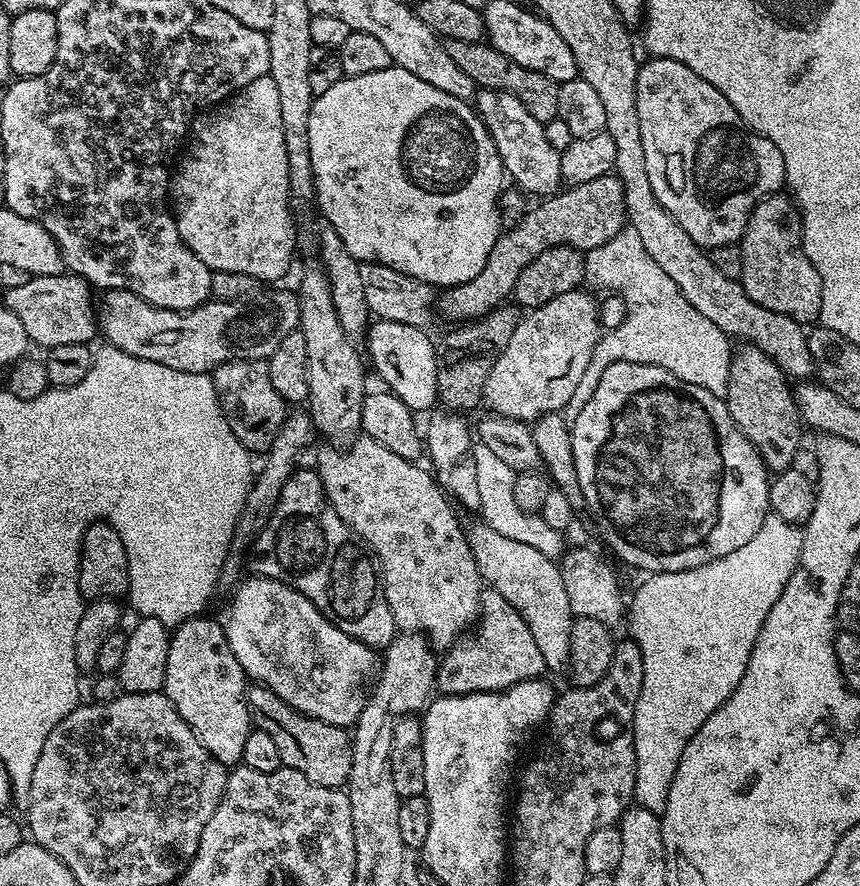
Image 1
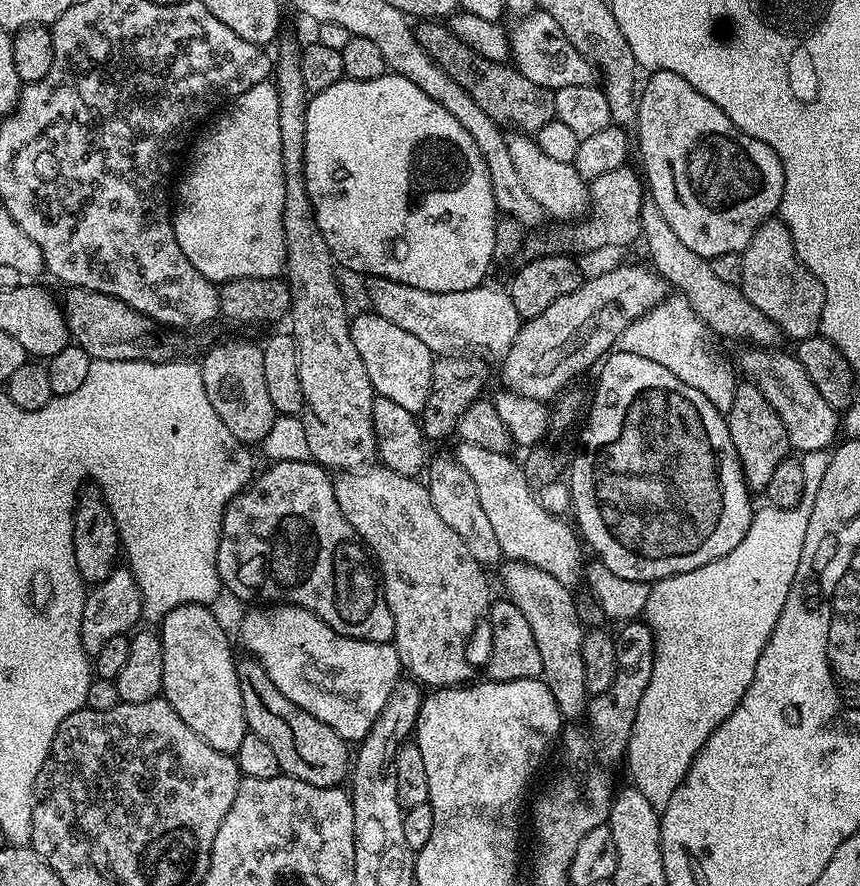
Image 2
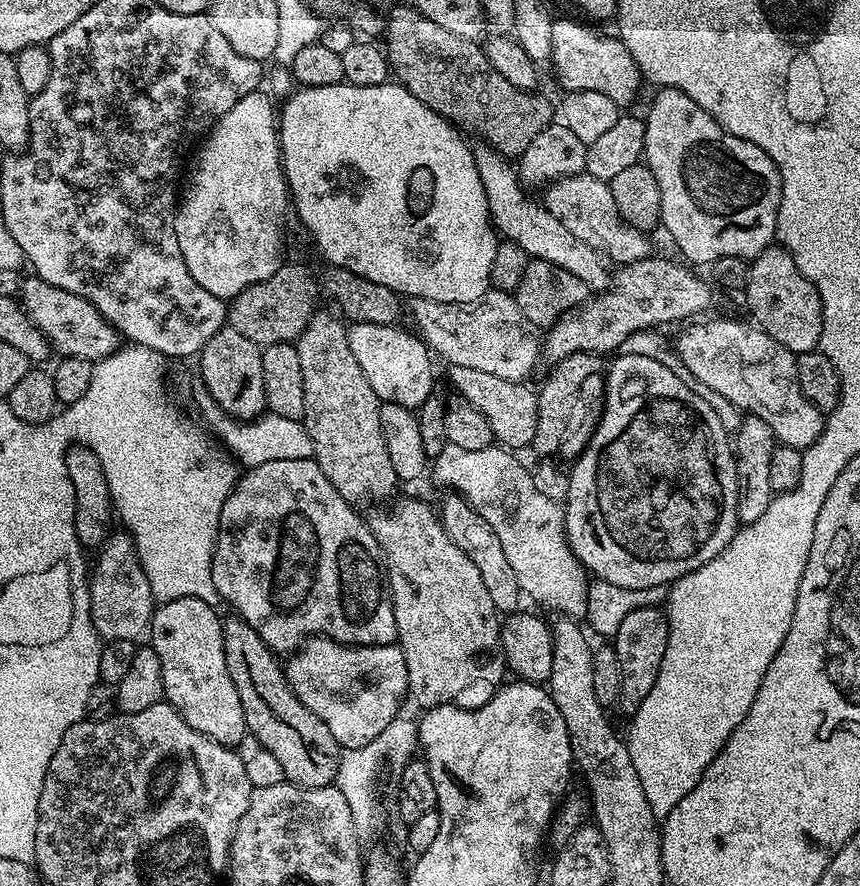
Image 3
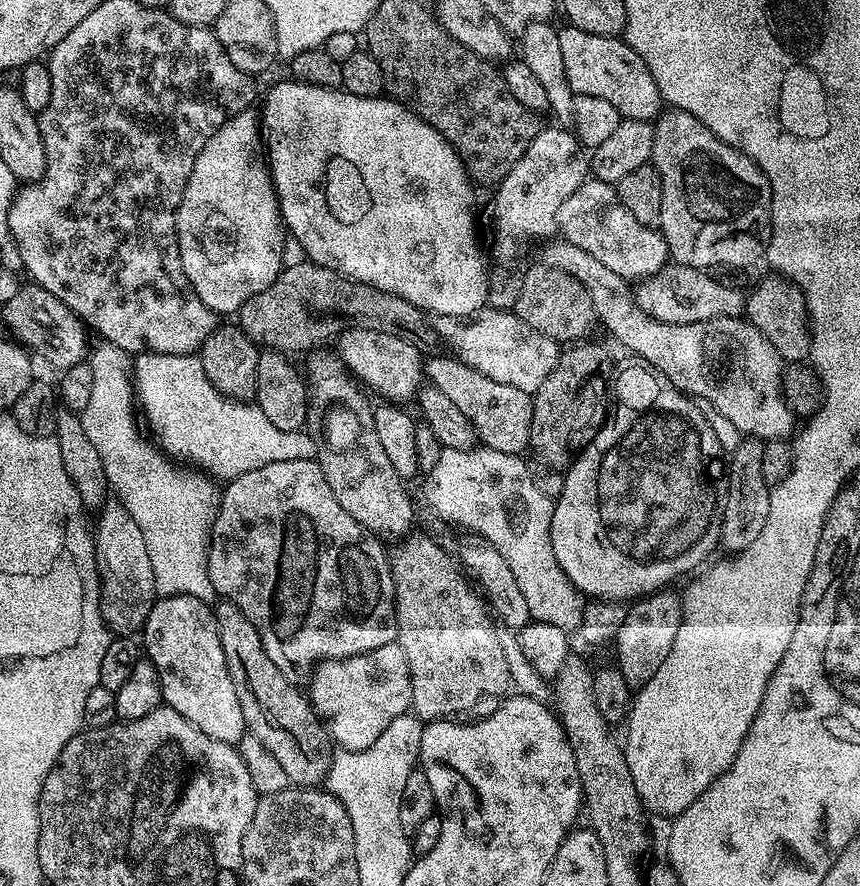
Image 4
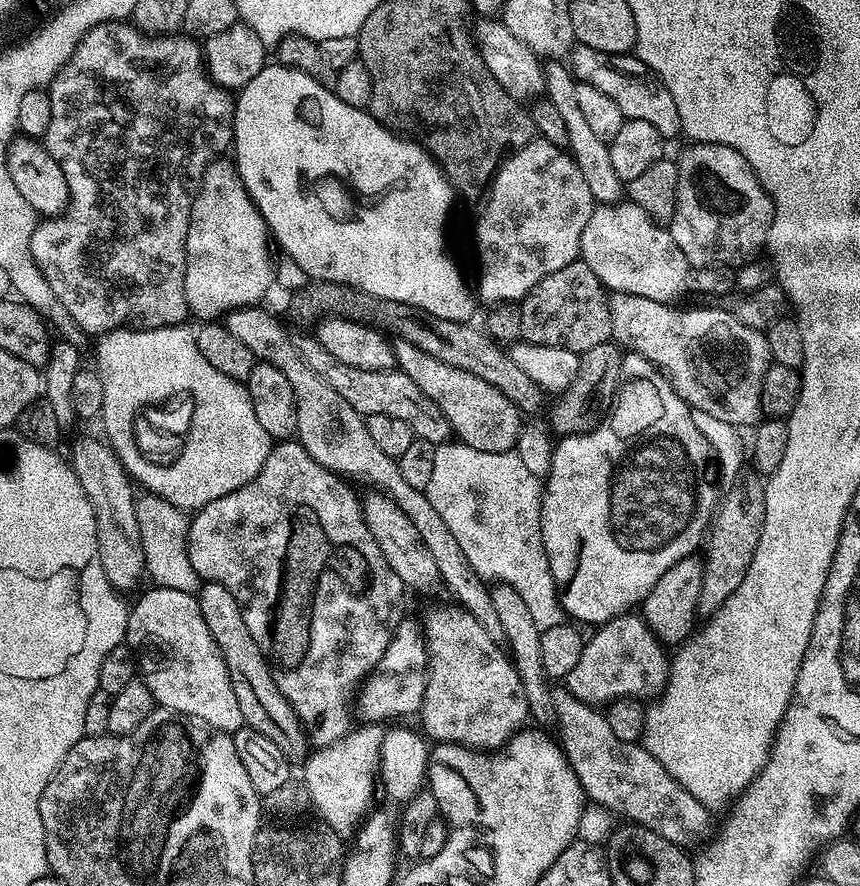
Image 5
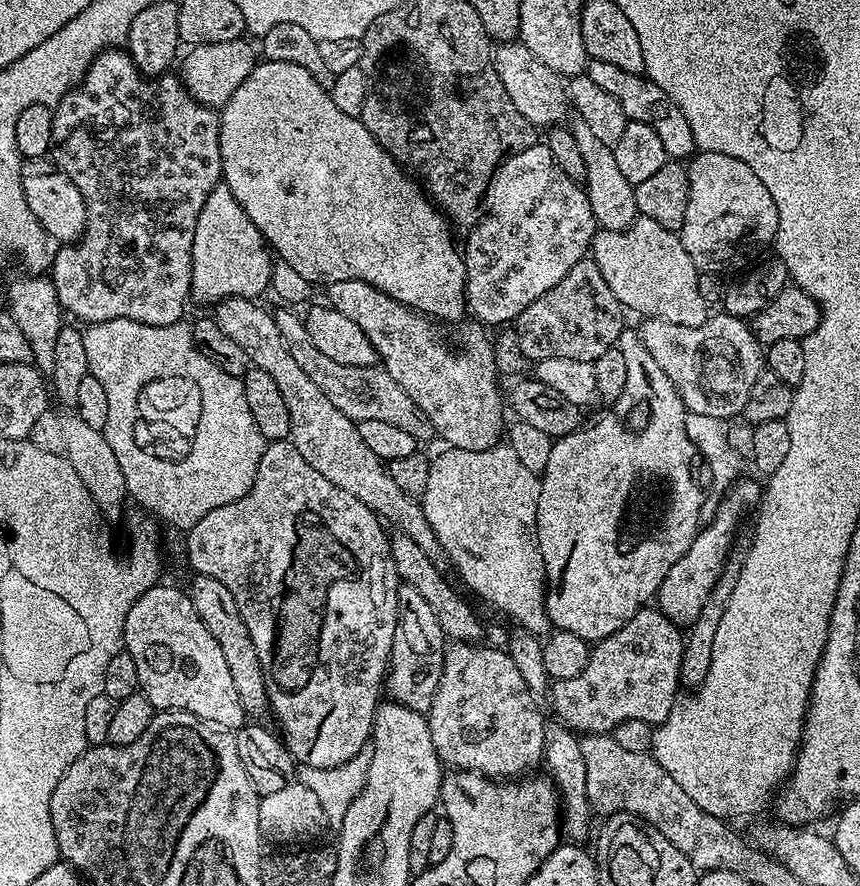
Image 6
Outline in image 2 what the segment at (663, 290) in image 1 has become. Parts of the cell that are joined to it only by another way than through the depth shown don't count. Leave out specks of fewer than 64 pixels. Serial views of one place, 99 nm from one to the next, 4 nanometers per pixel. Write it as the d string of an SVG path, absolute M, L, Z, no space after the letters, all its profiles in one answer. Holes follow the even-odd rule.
M672 294L638 317L620 335L618 348L622 352L633 352L642 358L650 358L650 362L658 362L658 366L666 366L666 370L686 382L686 386L702 390L713 406L726 414L730 406L734 406L738 377L712 353L708 336L708 325L688 305L687 300L680 294Z

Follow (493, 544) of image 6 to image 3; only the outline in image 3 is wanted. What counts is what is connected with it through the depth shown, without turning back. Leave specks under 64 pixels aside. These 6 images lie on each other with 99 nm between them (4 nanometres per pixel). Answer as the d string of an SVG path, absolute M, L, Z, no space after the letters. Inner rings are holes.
M448 443L434 458L430 472L436 475L440 484L453 484L455 491L463 496L476 512L498 534L498 542L502 542L502 550L506 553L506 559L510 566L514 566L514 574L520 579L520 591L538 603L544 604L549 600L552 604L564 608L563 615L577 622L583 621L587 614L587 592L590 583L589 573L586 571L580 559L572 553L568 544L568 538L564 534L565 509L557 501L546 498L534 486L534 478L531 471L523 468L512 456L513 453L504 446L491 446L482 450L464 450L452 443Z

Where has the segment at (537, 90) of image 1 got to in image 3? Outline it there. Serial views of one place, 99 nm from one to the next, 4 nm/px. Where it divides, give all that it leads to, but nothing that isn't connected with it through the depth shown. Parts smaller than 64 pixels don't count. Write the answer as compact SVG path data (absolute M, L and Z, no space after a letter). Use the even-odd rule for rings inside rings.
M397 6L389 16L386 16L386 28L388 44L388 66L391 75L395 77L399 84L406 90L414 94L417 102L424 104L428 108L433 108L441 116L451 117L452 96L456 100L461 100L464 104L469 104L478 115L484 119L484 124L488 127L488 136L493 140L495 147L501 156L505 158L519 157L521 152L542 134L542 130L547 128L554 120L554 104L551 104L544 96L539 96L539 91L533 90L523 92L518 90L494 70L494 66L486 58L483 47L477 41L467 40L458 34L450 34L450 30L442 30L438 22L430 22L418 10Z

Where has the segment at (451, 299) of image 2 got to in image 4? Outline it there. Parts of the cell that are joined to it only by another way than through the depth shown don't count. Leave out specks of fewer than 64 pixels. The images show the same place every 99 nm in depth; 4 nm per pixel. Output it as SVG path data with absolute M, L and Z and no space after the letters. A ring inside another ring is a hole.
M485 306L471 317L470 322L461 324L464 324L461 328L446 332L447 341L449 338L455 345L459 359L486 374L486 378L506 382L506 386L518 386L518 390L529 394L535 393L549 377L562 353L557 341L546 338L546 334L538 334L538 330L530 330L515 311Z

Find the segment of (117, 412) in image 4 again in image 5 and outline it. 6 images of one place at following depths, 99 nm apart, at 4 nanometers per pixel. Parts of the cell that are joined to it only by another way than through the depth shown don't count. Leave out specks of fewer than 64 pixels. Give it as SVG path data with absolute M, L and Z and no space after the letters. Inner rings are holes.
M144 494L137 499L136 513L142 534L142 550L144 551L147 579L149 581L152 579L151 583L157 588L199 593L202 581L194 570L194 566L190 566L190 554L188 553L190 520L185 509L175 508L161 496Z

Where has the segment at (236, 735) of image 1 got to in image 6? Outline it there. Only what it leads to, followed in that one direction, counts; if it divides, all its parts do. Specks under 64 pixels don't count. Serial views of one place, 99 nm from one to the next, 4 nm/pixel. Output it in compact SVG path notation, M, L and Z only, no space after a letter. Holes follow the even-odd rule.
M160 582L146 590L126 614L123 647L130 658L134 658L140 683L139 691L152 703L153 709L189 712L225 730L244 727L246 717L242 710L242 701L238 698L238 690L224 661L222 649L210 630L202 626L202 618L198 618L198 610L194 610L194 602L183 587L171 588L165 582Z

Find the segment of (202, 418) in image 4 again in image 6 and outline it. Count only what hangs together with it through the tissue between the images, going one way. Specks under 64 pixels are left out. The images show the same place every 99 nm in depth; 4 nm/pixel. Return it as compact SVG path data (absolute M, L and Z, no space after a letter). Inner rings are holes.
M111 320L89 324L83 329L83 334L88 371L98 378L106 390L104 437L110 450L114 450L114 458L118 458L118 466L122 466L122 478L126 478L128 496L136 499L144 512L154 516L157 521L168 523L172 528L187 530L202 522L210 510L218 510L218 506L226 506L226 502L242 498L242 494L254 486L254 474L258 474L258 462L264 453L266 441L258 426L254 426L243 379L226 374L226 370L218 370L218 366L214 366L214 362L210 362L210 358L198 350L192 329L187 323L146 326L133 320ZM144 380L196 380L196 384L200 384L200 392L204 392L204 420L200 420L200 436L196 436L196 448L192 448L192 456L188 456L180 468L172 468L172 464L156 464L156 460L124 460L124 436L128 436L128 424L132 424L132 396L136 396L136 388L140 388Z

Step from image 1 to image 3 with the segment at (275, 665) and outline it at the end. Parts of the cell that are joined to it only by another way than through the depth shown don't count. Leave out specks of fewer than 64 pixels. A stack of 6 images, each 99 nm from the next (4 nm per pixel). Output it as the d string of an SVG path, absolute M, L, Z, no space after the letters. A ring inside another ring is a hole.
M313 634L307 637L287 657L287 660L288 685L310 711L318 714L318 718L322 718L322 722L330 726L330 734L334 734L334 738L344 750L362 748L374 738L378 738L382 730L401 715L400 703L409 695L406 658L402 654L399 643L353 646L339 644L337 640L332 640L328 636Z

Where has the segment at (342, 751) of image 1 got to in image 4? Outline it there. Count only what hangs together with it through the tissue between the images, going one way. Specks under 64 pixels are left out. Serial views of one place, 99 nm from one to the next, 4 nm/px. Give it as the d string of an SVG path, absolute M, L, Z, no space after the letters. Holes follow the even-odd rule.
M220 598L215 601L214 611L218 622L218 638L222 638L222 654L226 654L226 666L230 670L230 682L238 694L242 706L245 729L274 754L274 759L286 769L286 778L292 786L316 786L328 774L334 753L334 744L323 720L316 714L312 701L300 693L274 666L266 650L262 650L262 638L254 630L254 622L242 614L234 602Z

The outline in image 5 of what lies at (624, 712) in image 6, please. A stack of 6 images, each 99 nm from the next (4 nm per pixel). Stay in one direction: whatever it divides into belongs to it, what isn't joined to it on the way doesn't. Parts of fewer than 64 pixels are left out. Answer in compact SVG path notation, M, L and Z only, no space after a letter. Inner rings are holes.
M643 615L615 616L613 620L607 620L605 624L599 625L593 632L596 633L592 637L589 635L584 641L582 655L578 658L578 666L574 666L574 670L570 670L570 674L566 677L568 691L588 704L604 706L622 696L644 698L647 692L656 694L663 689L665 681L668 680L670 656L669 653L664 653L667 652L665 645L661 644L648 629L648 623L645 622Z

